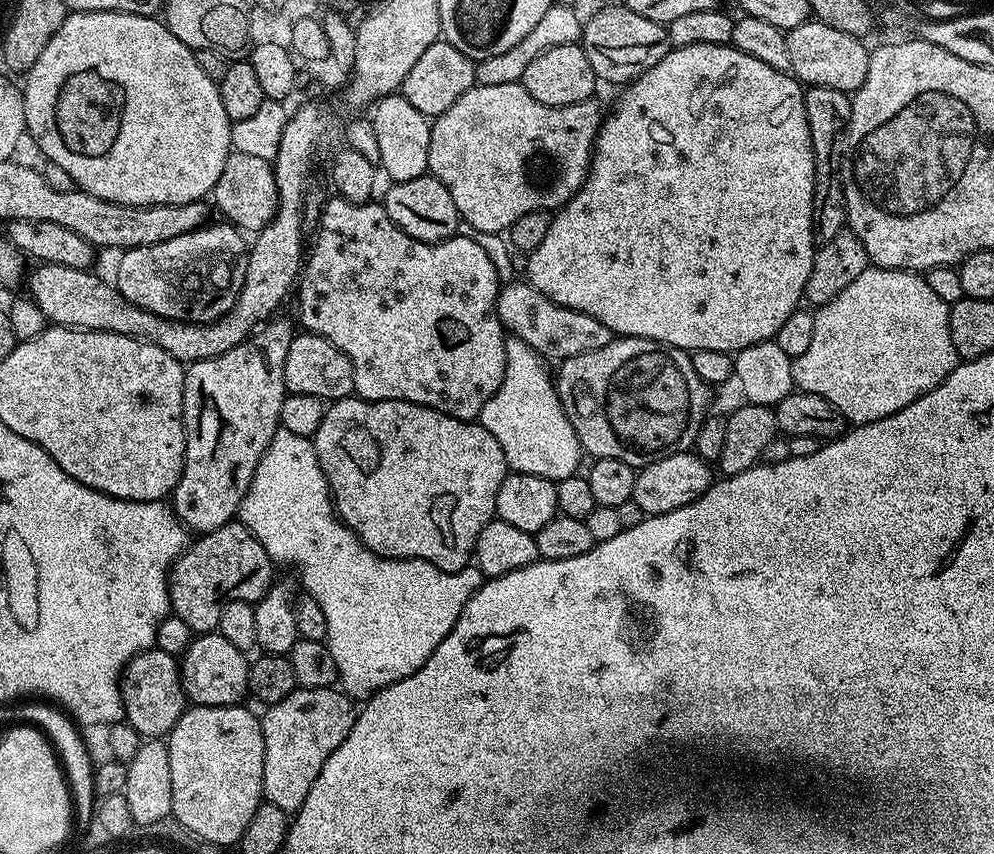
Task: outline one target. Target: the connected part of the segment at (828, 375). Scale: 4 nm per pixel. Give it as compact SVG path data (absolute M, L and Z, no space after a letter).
M869 266L866 270L862 270L862 274L858 274L858 278L854 278L854 282L850 282L850 286L843 288L830 303L819 305L815 309L813 337L806 352L793 359L792 383L801 392L818 394L822 398L826 398L826 402L830 402L835 406L844 415L845 421L851 422L853 425L869 424L875 420L886 418L890 414L910 406L910 402L914 402L919 396L924 396L930 390L934 390L934 386L938 386L955 370L958 357L954 350L954 342L950 338L949 307L949 304L942 302L942 298L938 298L938 294L934 294L934 290L930 290L928 281L923 275L902 268Z

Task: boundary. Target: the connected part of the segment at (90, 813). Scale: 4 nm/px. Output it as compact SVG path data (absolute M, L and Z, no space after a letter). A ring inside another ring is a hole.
M20 702L15 705L12 712L13 721L24 726L40 729L47 736L56 752L61 768L64 770L64 778L68 781L68 790L72 798L72 810L75 823L91 825L94 820L94 805L98 799L94 786L94 759L88 753L84 740L80 737L81 729L75 720L67 712L48 702Z

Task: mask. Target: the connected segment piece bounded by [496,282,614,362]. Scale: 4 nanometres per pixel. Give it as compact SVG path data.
M527 282L505 283L501 287L496 295L496 316L511 335L526 342L526 346L533 348L548 362L569 360L578 354L602 350L602 346L606 346L614 338L614 333L602 326L598 318L590 318L590 314L582 314L578 310L556 304Z

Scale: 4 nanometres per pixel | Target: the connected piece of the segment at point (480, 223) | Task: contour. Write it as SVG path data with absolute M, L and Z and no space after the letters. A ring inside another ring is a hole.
M523 83L506 86L476 84L466 90L466 94L462 94L462 98L450 106L450 110L431 121L428 172L441 180L446 190L450 190L450 198L454 198L454 206L458 206L461 221L469 224L473 233L507 233L508 227L518 222L522 214L539 208L563 208L567 200L584 185L602 119L602 111L596 103L595 99L590 99L581 104L555 108L530 98Z

